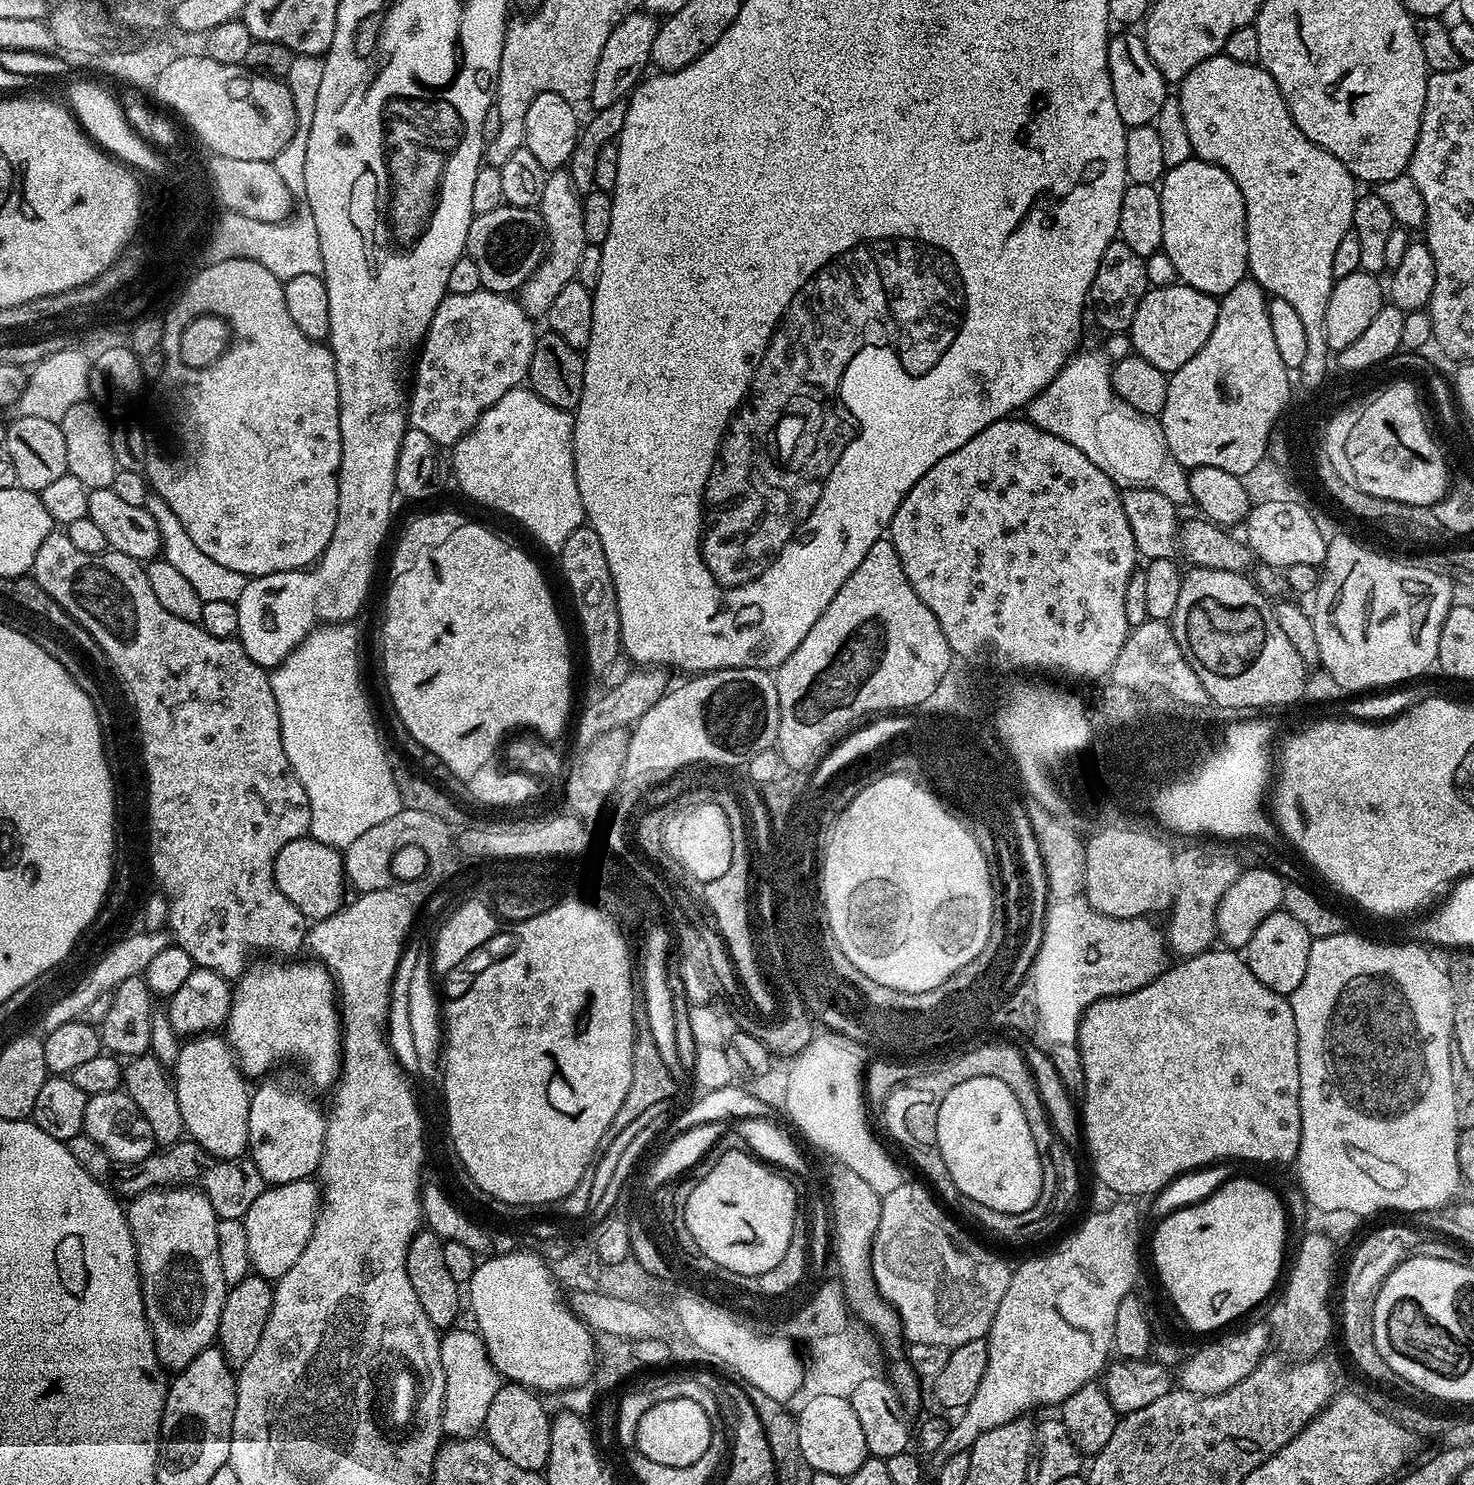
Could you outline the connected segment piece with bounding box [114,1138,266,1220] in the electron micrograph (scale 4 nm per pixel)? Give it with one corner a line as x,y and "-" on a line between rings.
191,1138
161,1147
159,1151
147,1156
142,1162
121,1167
115,1173
115,1180
114,1192
120,1198
140,1196
144,1192
151,1192
152,1189
161,1186
198,1188
206,1194
214,1214
221,1220
243,1220
246,1210
254,1206
258,1194
262,1194
266,1187
266,1181
262,1178
262,1174
258,1174
258,1166
254,1166
251,1158
220,1160
202,1146
198,1146

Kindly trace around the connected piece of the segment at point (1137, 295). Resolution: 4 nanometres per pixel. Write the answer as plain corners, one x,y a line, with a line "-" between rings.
1122,239
1112,240
1110,246
1106,246
1102,262
1098,262
1098,274
1094,274
1094,282
1088,291
1090,316
1096,319
1098,327
1105,328
1105,333
1124,334
1131,329
1138,302
1142,302
1150,287
1144,261
1145,257
1134,254

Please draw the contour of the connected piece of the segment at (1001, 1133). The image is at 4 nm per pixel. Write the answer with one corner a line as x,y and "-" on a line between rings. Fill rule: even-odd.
998,1078
958,1082
938,1110
938,1160
944,1163
957,1193
995,1211
1025,1212
1042,1189
1042,1169
1034,1135
1018,1098

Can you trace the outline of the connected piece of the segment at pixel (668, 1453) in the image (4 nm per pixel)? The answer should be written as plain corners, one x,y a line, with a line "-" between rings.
676,1398
673,1401
660,1402
650,1406
638,1422
635,1447
640,1448
639,1455
651,1462
665,1466
684,1467
698,1462
710,1446
714,1433
714,1420
708,1416
702,1406
689,1398

